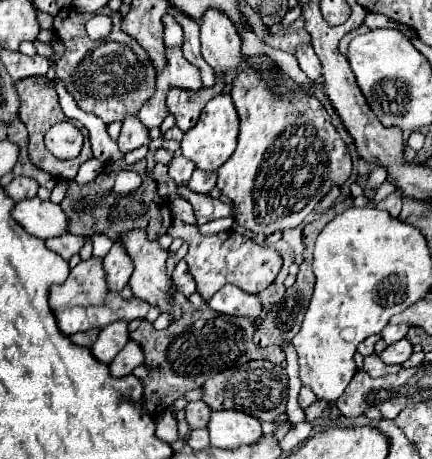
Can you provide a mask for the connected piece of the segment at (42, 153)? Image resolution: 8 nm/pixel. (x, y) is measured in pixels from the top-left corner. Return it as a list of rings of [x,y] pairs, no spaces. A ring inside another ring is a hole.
[[[30,76],[30,78],[22,78],[16,82],[16,92],[20,96],[20,120],[24,122],[24,126],[28,128],[30,132],[30,142],[28,142],[28,154],[30,154],[30,160],[36,168],[52,174],[54,178],[64,178],[64,180],[74,180],[76,174],[78,174],[78,168],[82,162],[94,158],[92,156],[92,148],[90,148],[90,140],[88,140],[88,130],[84,130],[84,145],[82,152],[78,158],[74,160],[60,160],[60,158],[52,158],[52,154],[48,152],[48,148],[44,146],[44,134],[48,128],[52,128],[54,124],[58,122],[64,122],[64,112],[60,108],[60,102],[58,102],[58,94],[54,90],[54,82],[48,80],[46,76]]]

